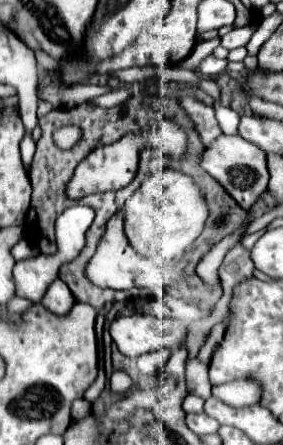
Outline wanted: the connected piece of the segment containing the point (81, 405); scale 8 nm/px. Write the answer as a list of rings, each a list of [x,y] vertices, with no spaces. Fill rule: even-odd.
[[[80,398],[80,400],[76,400],[76,402],[72,404],[70,416],[72,416],[72,420],[82,420],[82,418],[88,416],[90,412],[92,412],[92,406],[90,406],[84,398]]]

